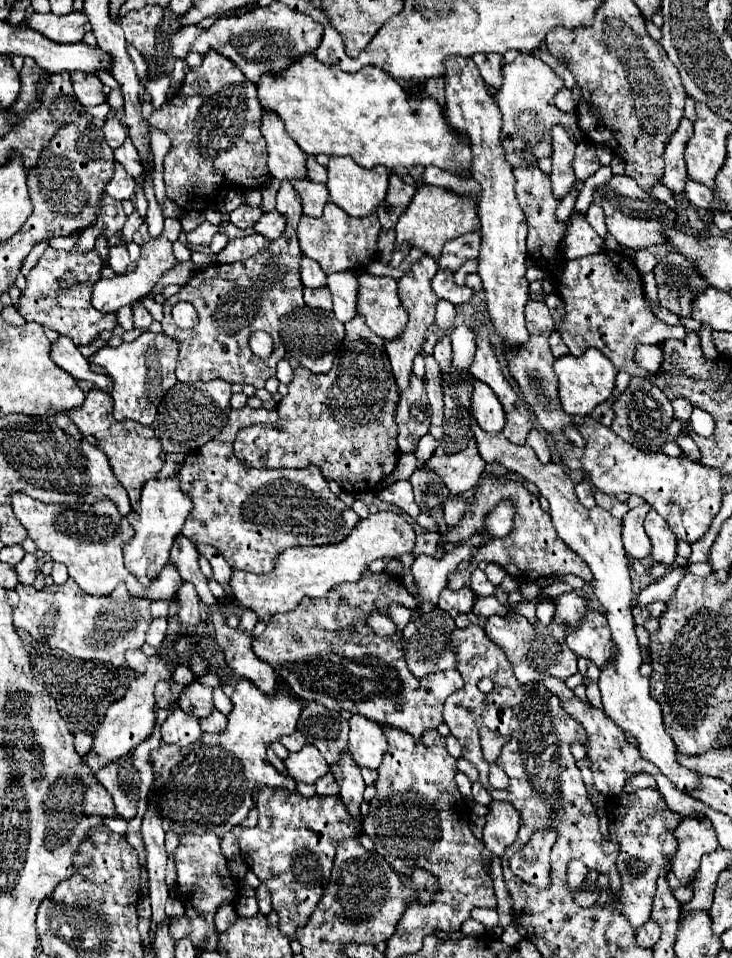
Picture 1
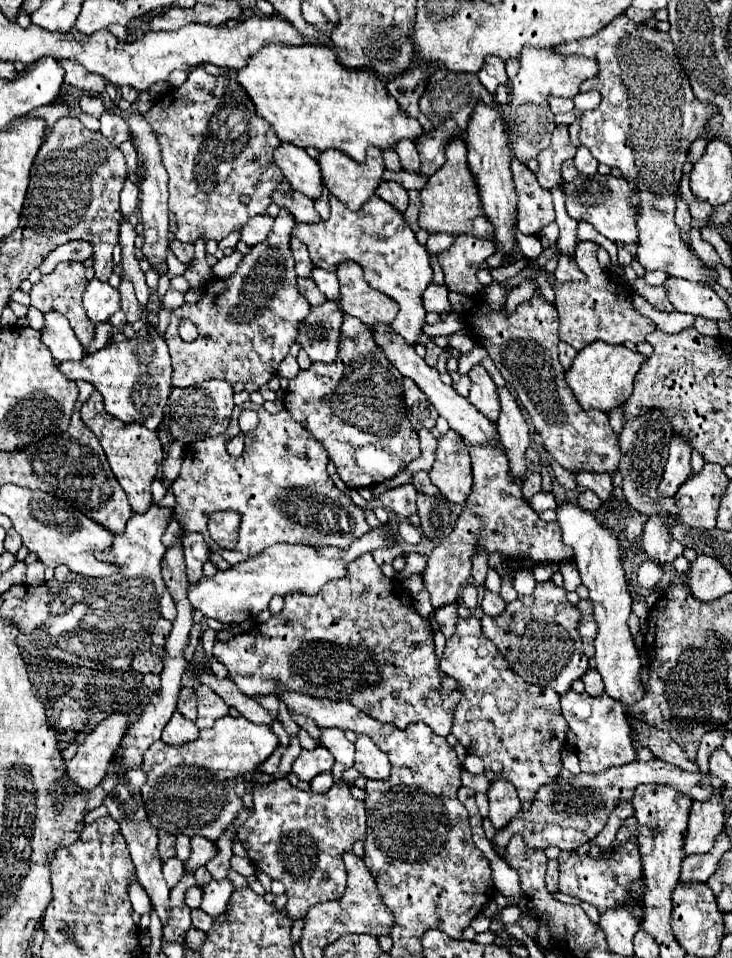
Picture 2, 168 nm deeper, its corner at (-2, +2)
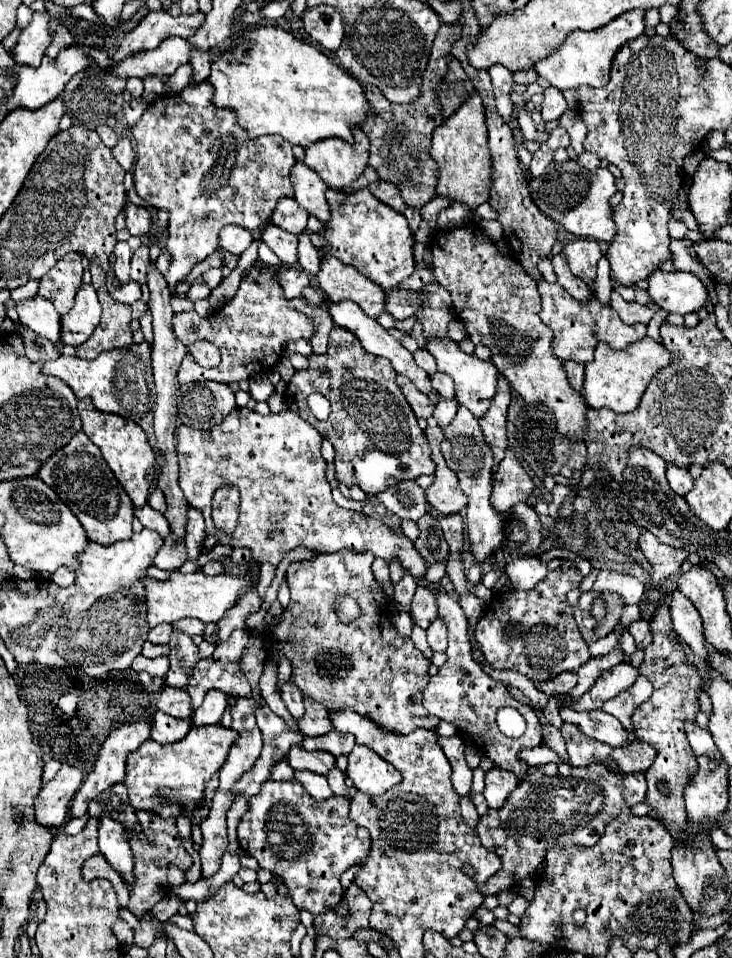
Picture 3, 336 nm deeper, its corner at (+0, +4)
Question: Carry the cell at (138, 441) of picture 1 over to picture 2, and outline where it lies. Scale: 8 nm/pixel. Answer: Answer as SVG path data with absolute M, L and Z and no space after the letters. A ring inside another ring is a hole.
M93 390L89 400L83 402L81 420L99 438L99 442L107 454L107 460L111 464L111 470L113 470L115 478L119 480L121 488L125 490L133 512L139 512L139 514L147 512L147 508L153 502L151 482L159 474L159 466L165 458L165 450L161 446L157 432L147 430L141 424L123 424L121 420L115 420L113 416L109 416L107 410L103 408L103 396L99 396L97 390Z

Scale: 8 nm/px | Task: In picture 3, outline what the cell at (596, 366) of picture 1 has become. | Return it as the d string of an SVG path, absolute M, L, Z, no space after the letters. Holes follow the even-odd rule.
M643 336L641 340L625 346L623 350L615 350L601 342L595 350L595 358L585 364L585 388L583 398L591 408L609 408L613 412L633 412L647 384L653 376L671 362L671 352L657 340Z

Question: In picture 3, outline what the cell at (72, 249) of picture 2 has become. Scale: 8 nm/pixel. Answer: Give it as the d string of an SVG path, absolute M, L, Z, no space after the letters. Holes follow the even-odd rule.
M30 280L27 284L10 291L10 297L15 301L29 299L37 293L39 280Z

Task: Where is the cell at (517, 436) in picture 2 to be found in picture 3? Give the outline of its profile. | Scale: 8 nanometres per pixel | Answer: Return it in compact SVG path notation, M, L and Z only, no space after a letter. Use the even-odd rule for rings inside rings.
M507 448L505 458L499 462L493 476L493 494L491 506L497 514L505 514L511 506L525 502L535 492L535 484L517 462L511 448Z

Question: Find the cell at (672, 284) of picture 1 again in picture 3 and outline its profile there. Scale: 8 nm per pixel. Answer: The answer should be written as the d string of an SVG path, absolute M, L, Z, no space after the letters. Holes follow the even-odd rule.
M619 292L611 294L611 306L617 310L617 314L621 316L621 320L627 326L633 326L633 324L645 324L647 326L649 320L653 318L653 314L659 310L657 304L651 304L649 308L641 308L637 302L625 302Z

